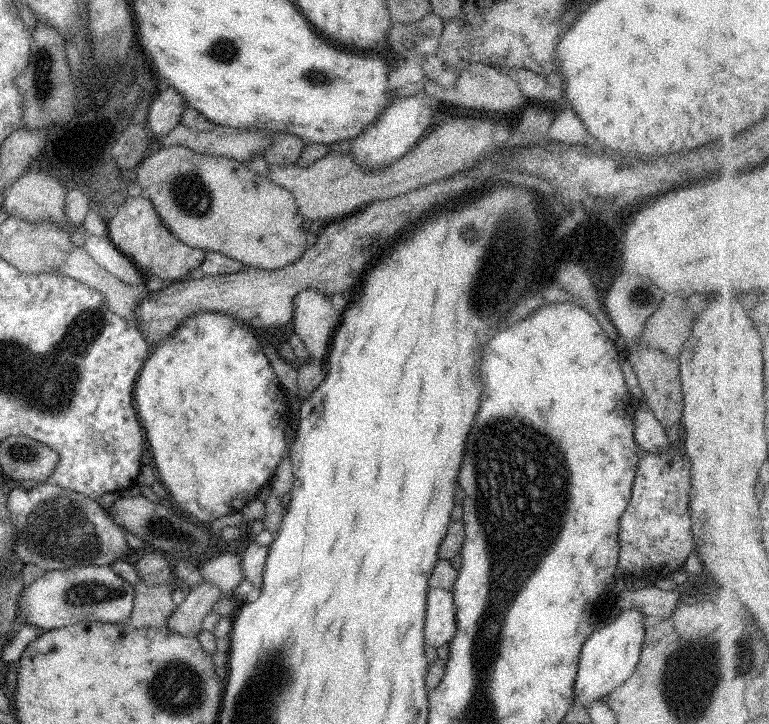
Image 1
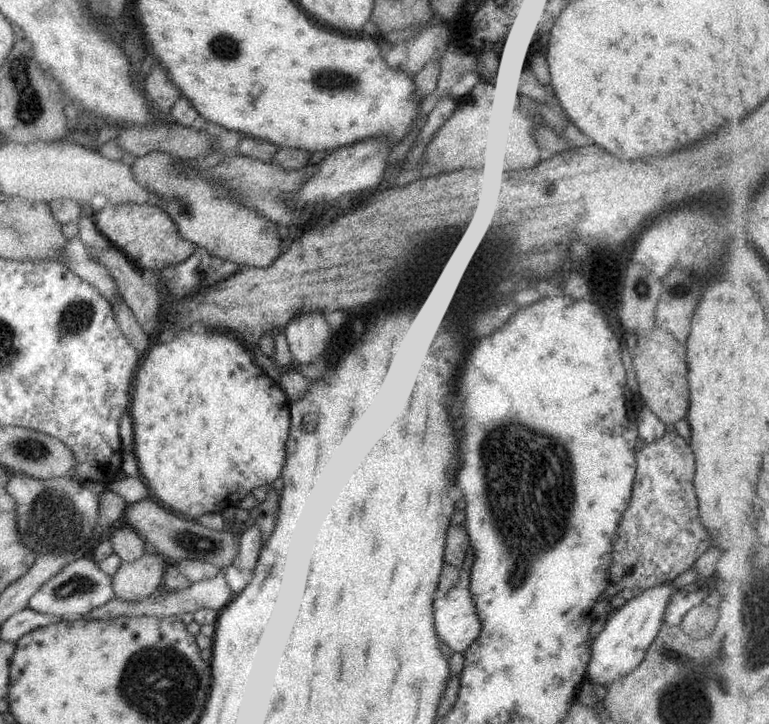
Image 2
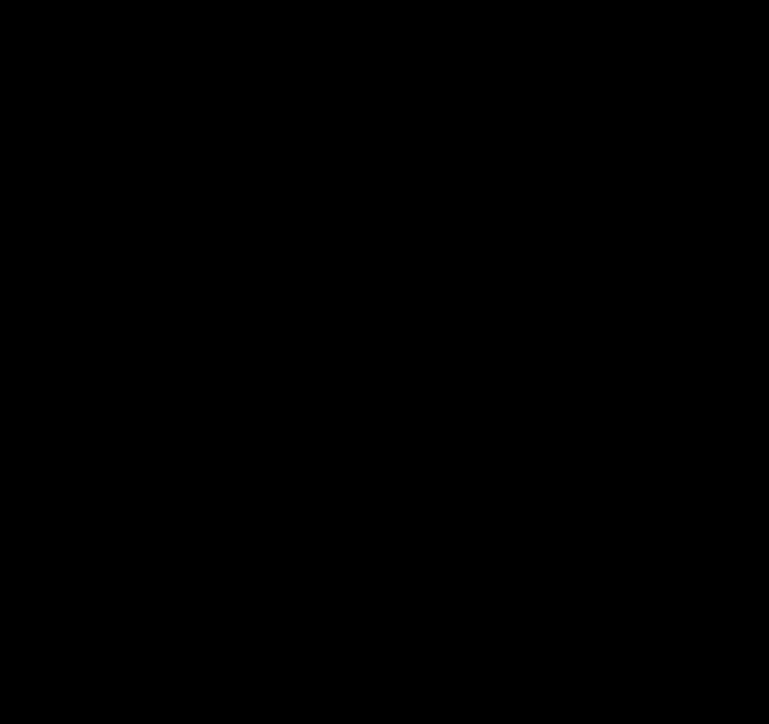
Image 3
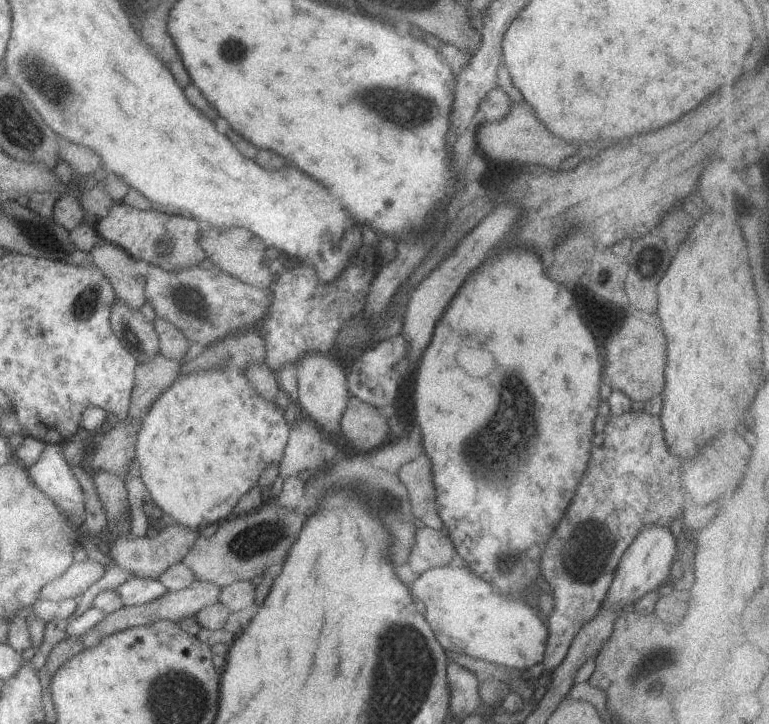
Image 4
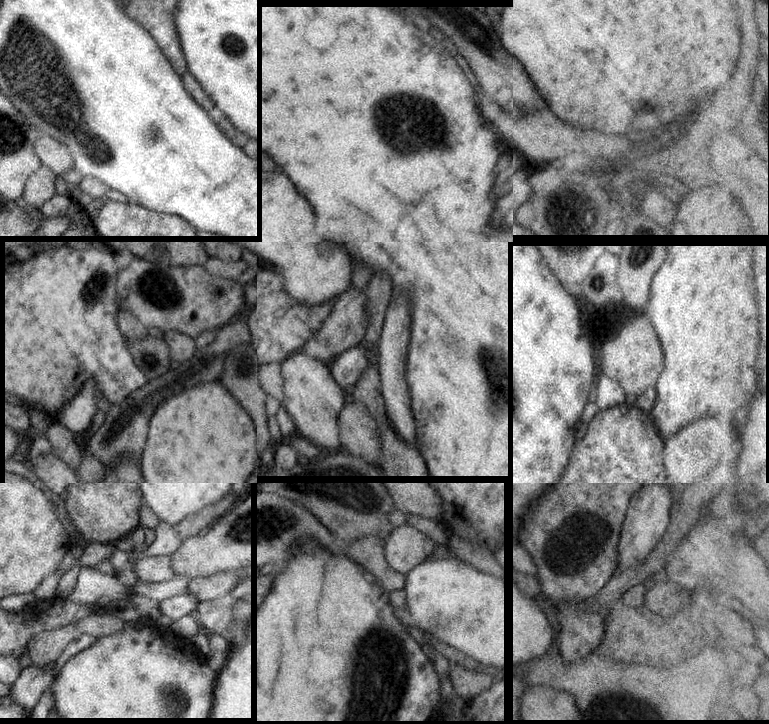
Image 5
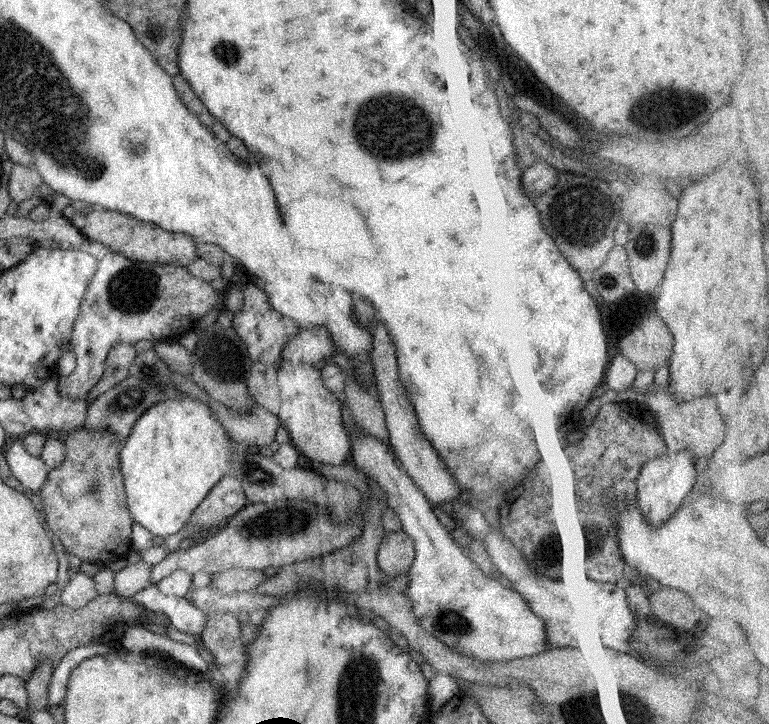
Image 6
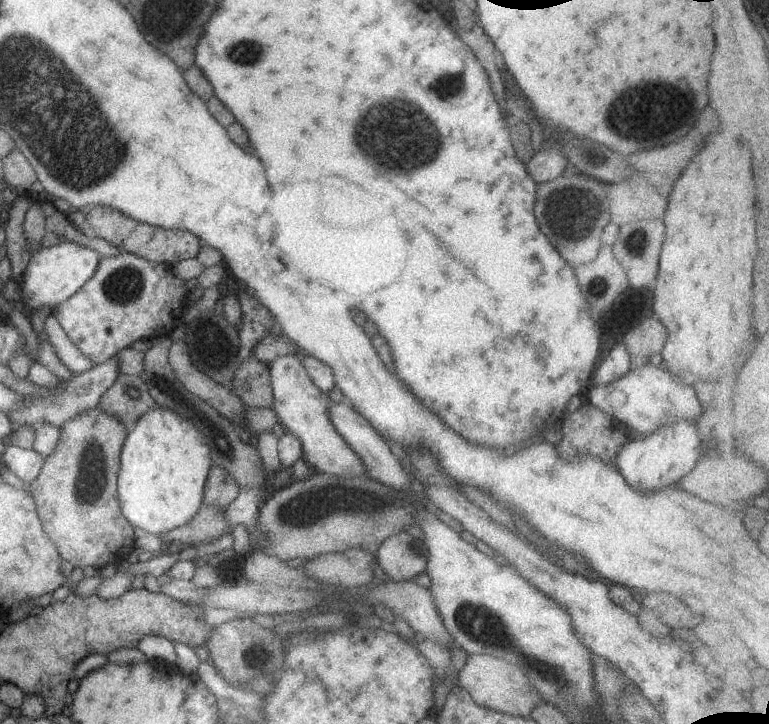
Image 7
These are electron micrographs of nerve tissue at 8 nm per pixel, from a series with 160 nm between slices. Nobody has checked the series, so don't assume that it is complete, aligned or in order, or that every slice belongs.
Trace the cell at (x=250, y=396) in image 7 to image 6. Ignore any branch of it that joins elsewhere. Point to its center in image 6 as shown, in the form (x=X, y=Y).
(x=263, y=383)

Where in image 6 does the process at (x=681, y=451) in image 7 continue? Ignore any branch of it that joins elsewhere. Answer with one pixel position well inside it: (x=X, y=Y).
(x=662, y=483)

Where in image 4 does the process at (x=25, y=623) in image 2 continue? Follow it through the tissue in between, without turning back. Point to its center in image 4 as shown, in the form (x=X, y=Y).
(x=135, y=591)

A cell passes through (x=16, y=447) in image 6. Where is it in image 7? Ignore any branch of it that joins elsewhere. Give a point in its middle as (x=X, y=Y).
(x=26, y=464)

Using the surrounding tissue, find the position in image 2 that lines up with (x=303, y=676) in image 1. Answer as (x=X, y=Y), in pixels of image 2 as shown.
(x=313, y=680)

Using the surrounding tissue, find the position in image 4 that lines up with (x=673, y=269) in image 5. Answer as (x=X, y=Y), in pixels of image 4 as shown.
(x=676, y=264)

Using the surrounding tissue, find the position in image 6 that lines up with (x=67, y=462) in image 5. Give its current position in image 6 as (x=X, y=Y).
(x=53, y=464)

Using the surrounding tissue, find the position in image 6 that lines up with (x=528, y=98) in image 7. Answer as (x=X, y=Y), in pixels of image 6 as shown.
(x=537, y=96)

